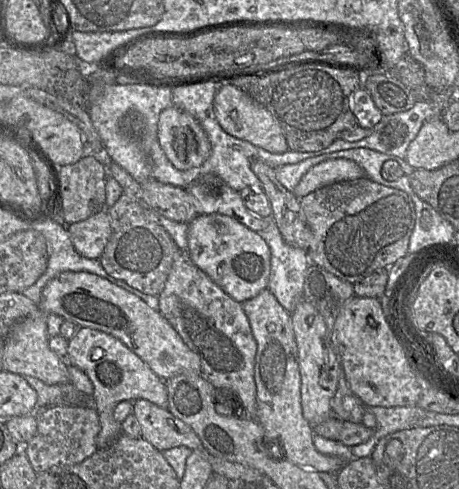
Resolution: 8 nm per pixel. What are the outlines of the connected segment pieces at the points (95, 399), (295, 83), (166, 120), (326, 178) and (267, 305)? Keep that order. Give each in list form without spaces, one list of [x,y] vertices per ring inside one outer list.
[[[78,328],[74,336],[68,340],[67,354],[71,365],[84,372],[93,385],[91,406],[97,410],[100,422],[100,432],[96,436],[98,449],[108,447],[121,434],[121,423],[117,422],[113,415],[115,407],[120,402],[144,399],[167,409],[165,381],[113,336],[91,328]]]
[[[309,62],[265,76],[240,77],[229,83],[272,114],[280,124],[291,151],[324,150],[339,138],[340,132],[358,126],[352,110],[352,95],[360,87],[360,76],[355,71]]]
[[[174,105],[160,113],[158,140],[167,159],[181,171],[201,166],[211,153],[210,141],[199,122]]]
[[[344,158],[326,160],[309,169],[292,193],[297,198],[302,198],[327,185],[362,177],[365,177],[364,170],[352,160]]]
[[[268,288],[262,290],[255,297],[248,299],[242,303],[243,311],[248,319],[253,338],[256,342],[256,353],[254,362],[254,381],[256,387],[256,405],[257,418],[256,421],[261,425],[264,432],[264,444],[267,442],[277,441],[275,446],[277,452],[274,457],[280,457],[280,451],[283,452],[285,460],[319,473],[337,472],[343,467],[344,462],[335,456],[320,453],[314,445],[313,427],[304,418],[301,406],[300,393],[300,373],[298,365],[297,345],[291,322],[291,313],[285,310],[277,301],[275,296]]]

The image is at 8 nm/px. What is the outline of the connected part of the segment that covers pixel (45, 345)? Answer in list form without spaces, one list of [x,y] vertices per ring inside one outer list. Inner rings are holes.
[[[43,312],[21,319],[12,326],[3,345],[2,370],[31,376],[47,385],[69,383],[67,367],[49,348],[46,315]]]

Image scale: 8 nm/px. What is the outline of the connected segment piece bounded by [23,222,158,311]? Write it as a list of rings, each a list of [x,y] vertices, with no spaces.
[[[32,222],[31,229],[36,230],[36,231],[40,232],[41,234],[43,234],[43,236],[46,239],[47,253],[48,253],[48,263],[47,263],[46,271],[31,287],[27,288],[23,292],[23,294],[27,298],[29,298],[32,302],[34,302],[35,304],[38,304],[43,288],[52,279],[57,277],[62,272],[71,271],[71,272],[87,272],[87,273],[91,273],[91,274],[100,276],[100,277],[108,280],[112,284],[115,284],[115,285],[123,288],[124,290],[126,290],[132,294],[135,294],[141,300],[143,300],[150,308],[158,311],[158,297],[157,296],[151,296],[151,295],[144,294],[144,293],[140,292],[139,290],[129,286],[126,282],[111,277],[103,269],[103,267],[101,266],[98,259],[91,260],[91,259],[87,259],[87,258],[80,256],[75,251],[75,249],[71,243],[67,225],[63,225],[60,223],[58,223],[58,224],[44,224],[44,223]]]

